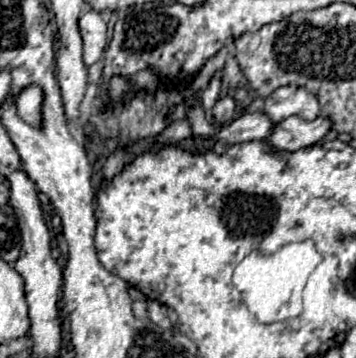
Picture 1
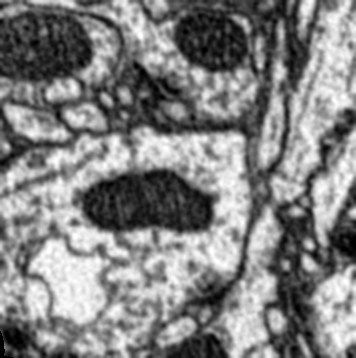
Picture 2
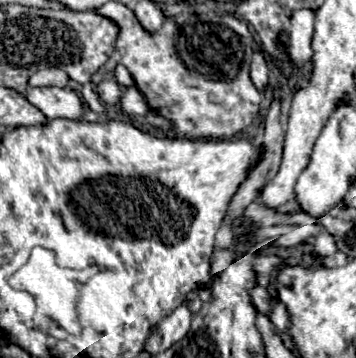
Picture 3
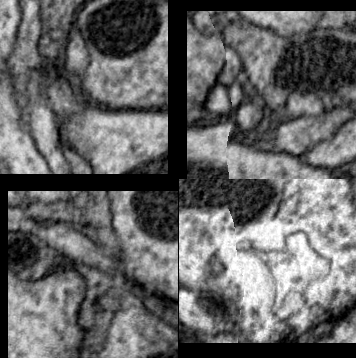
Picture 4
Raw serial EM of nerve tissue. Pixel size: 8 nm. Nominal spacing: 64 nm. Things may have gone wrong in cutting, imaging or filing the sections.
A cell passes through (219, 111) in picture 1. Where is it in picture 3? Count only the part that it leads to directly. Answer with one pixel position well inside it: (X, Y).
(109, 92)

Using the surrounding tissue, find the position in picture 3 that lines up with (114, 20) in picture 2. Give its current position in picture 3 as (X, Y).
(108, 22)

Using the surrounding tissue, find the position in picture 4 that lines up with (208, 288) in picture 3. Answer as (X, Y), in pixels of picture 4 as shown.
(148, 299)

